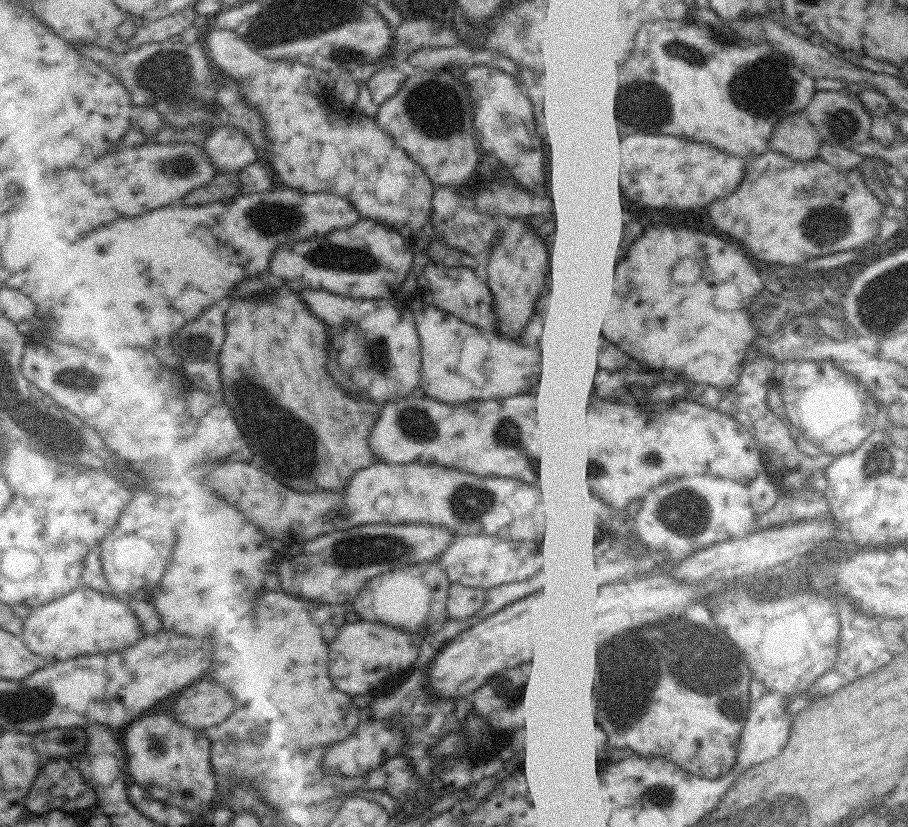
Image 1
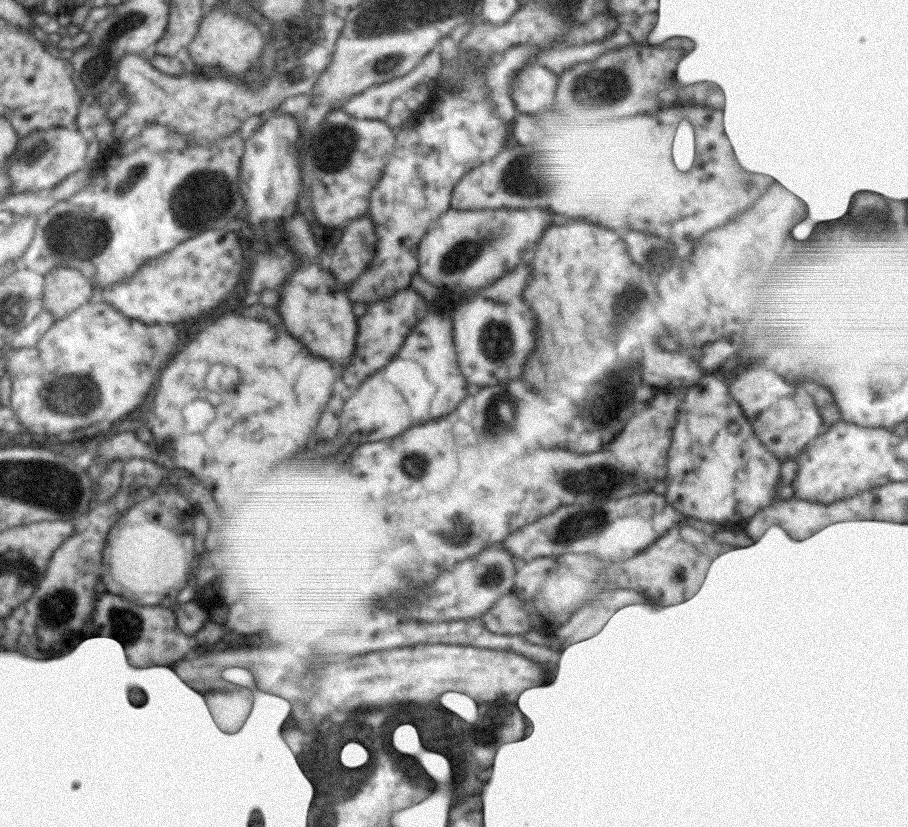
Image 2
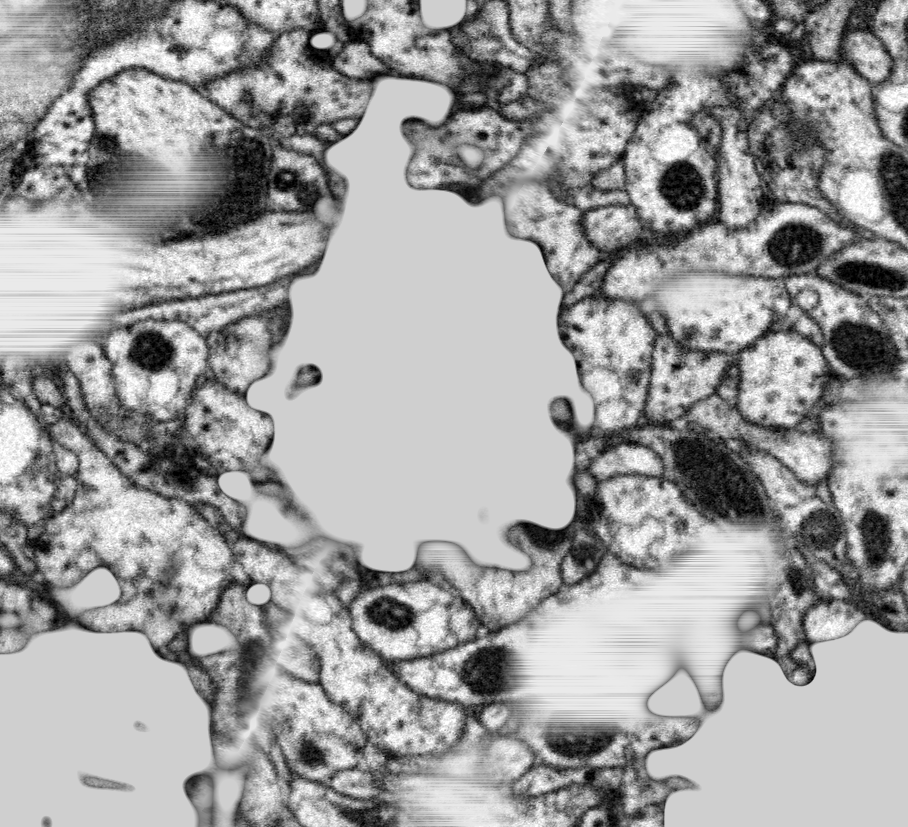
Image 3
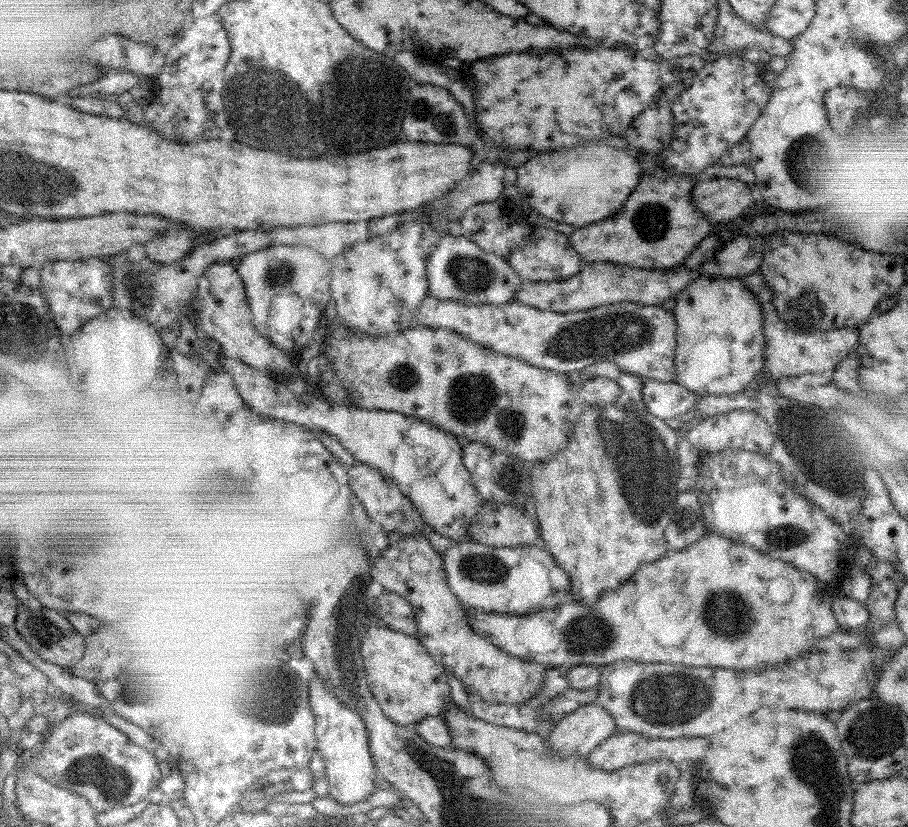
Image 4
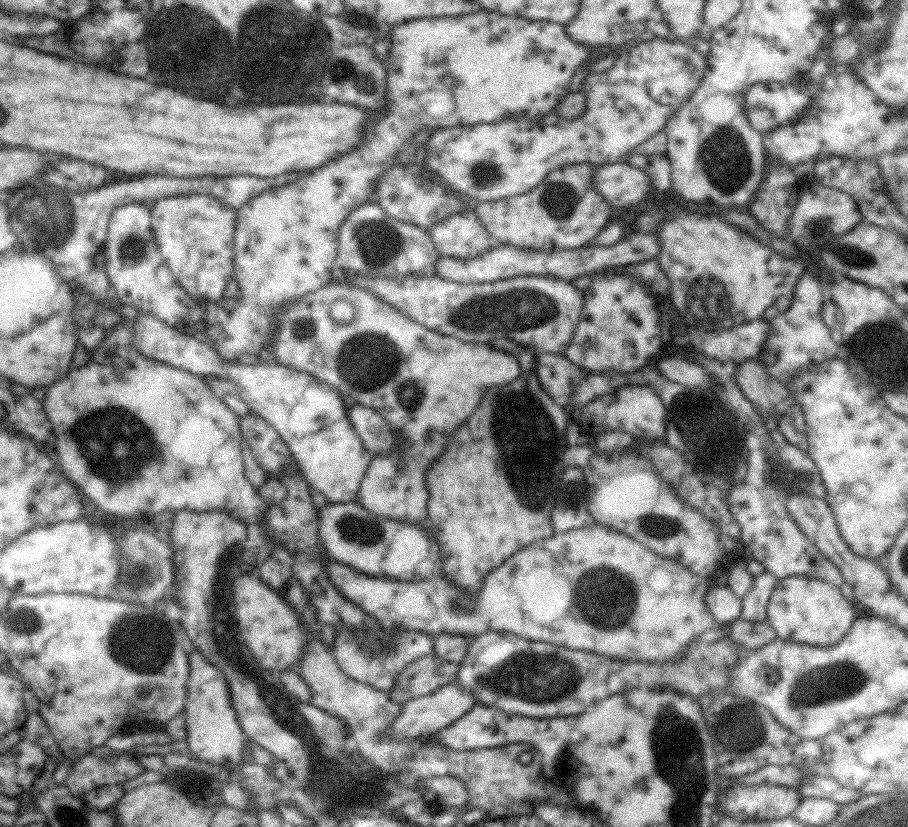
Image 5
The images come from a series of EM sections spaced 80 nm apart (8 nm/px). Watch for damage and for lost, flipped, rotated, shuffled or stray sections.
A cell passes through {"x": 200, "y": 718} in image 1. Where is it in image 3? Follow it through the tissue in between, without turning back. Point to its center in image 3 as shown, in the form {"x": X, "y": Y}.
{"x": 609, "y": 229}

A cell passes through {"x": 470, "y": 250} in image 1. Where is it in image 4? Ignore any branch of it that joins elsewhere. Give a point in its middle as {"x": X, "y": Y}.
{"x": 396, "y": 613}

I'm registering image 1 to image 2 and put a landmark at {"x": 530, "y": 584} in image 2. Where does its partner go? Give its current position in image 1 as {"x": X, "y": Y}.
{"x": 426, "y": 581}

